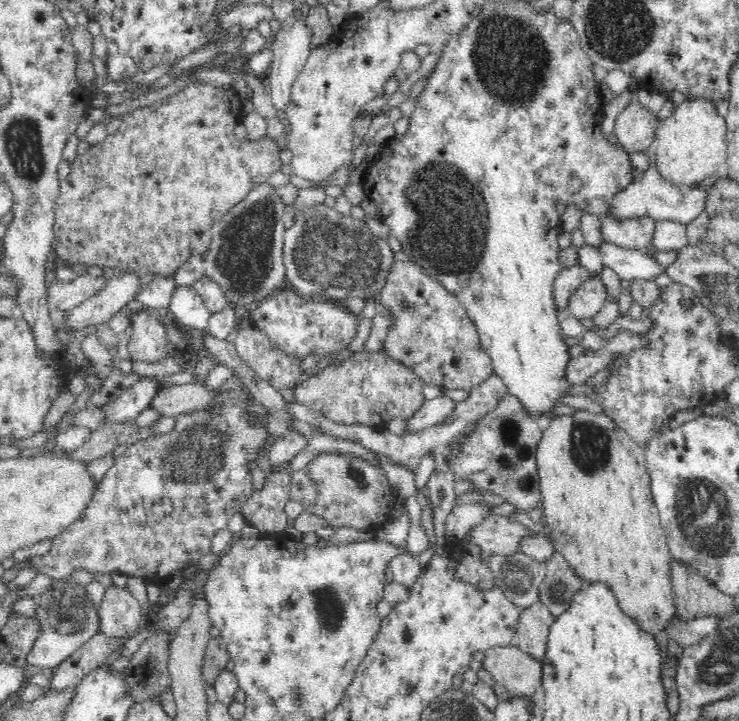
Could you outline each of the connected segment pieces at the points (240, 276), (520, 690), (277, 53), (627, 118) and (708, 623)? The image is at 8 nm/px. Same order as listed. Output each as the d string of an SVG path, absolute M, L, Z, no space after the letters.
M266 182L259 183L240 204L236 204L225 217L222 217L222 220L215 224L212 245L208 250L204 254L192 256L174 272L171 278L176 288L193 286L198 278L210 276L219 283L228 303L245 307L248 304L263 301L275 289L286 286L285 265L283 264L285 227L282 222L285 210L286 204L282 202L276 189Z
M514 644L489 648L482 663L483 668L514 697L531 698L541 682L541 661Z
M290 15L281 22L280 30L273 36L274 42L271 46L273 59L269 65L265 81L268 84L269 97L274 108L285 111L288 108L290 98L292 98L292 84L294 84L294 80L296 80L310 54L312 35L304 19Z
M632 102L618 112L614 124L617 143L627 151L642 152L654 145L655 130L659 126L658 115L639 102Z
M674 615L661 630L676 644L683 648L690 645L697 646L710 631L717 627L717 618L692 617L691 619L682 619L682 615Z

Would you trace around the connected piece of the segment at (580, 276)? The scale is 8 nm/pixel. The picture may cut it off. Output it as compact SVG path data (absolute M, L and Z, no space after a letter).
M578 266L563 267L552 286L552 299L554 299L554 305L558 309L560 320L569 315L566 310L569 307L570 296L575 293L582 282L592 277L593 274Z

